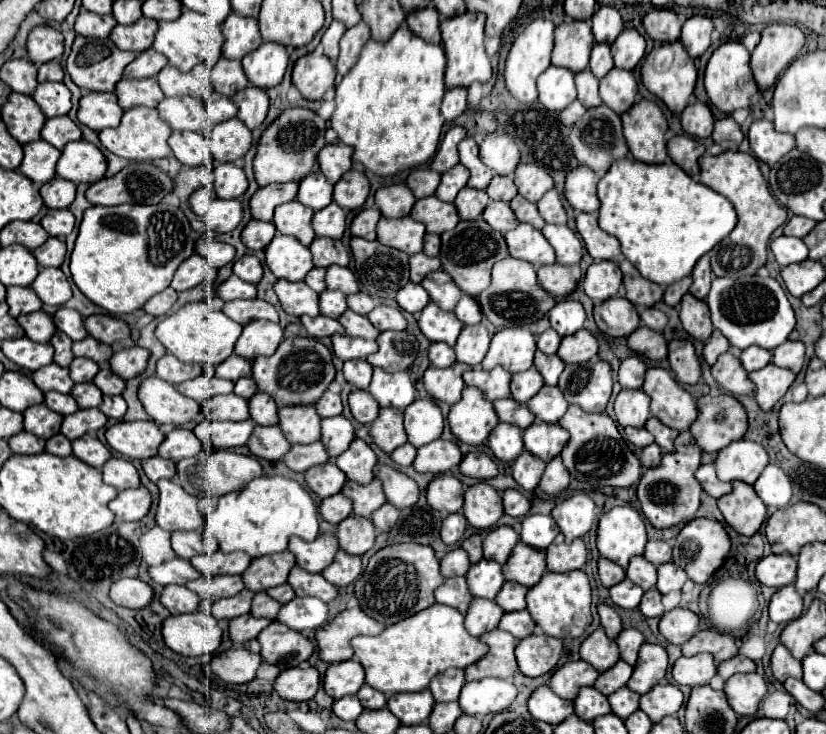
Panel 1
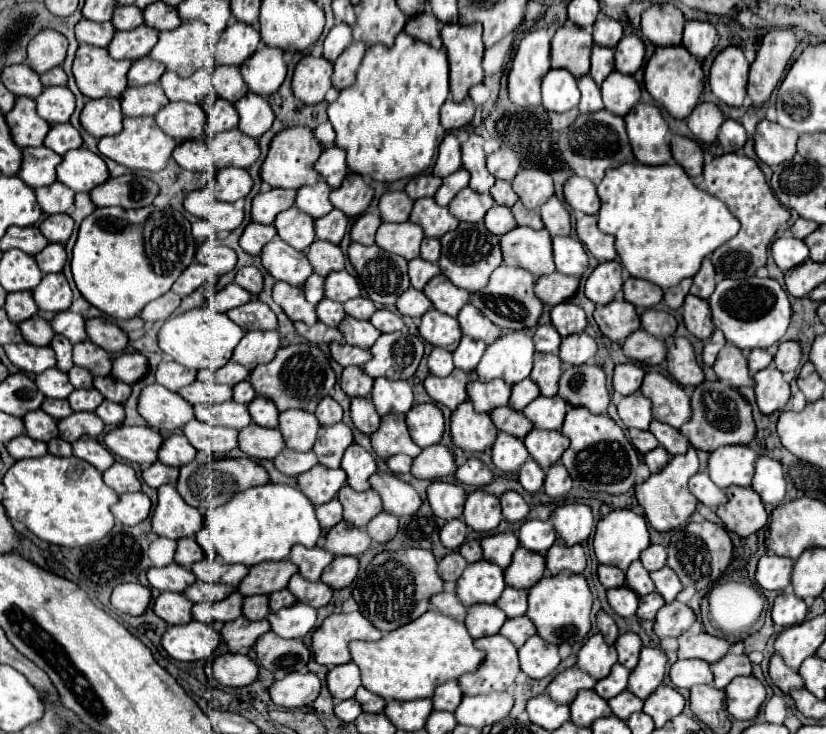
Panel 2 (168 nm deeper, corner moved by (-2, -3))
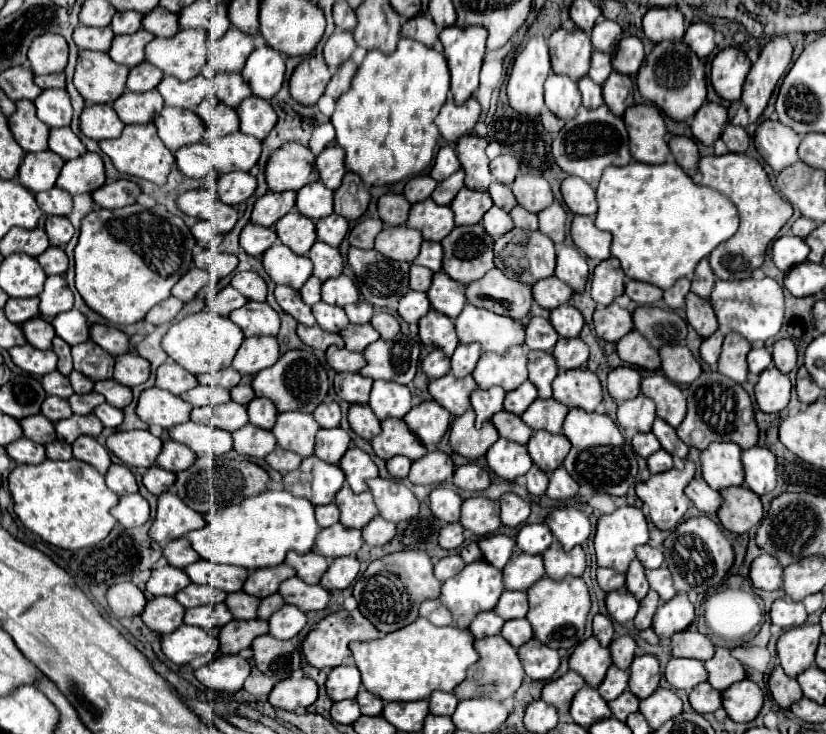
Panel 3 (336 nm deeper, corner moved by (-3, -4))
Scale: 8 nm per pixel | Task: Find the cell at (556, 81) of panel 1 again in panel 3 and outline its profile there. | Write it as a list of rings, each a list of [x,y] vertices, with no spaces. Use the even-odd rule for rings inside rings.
[[[550,73],[550,77],[546,79],[544,97],[546,97],[546,107],[556,117],[562,117],[564,121],[576,117],[576,111],[582,101],[578,83],[572,81],[570,77],[558,75],[558,73]]]

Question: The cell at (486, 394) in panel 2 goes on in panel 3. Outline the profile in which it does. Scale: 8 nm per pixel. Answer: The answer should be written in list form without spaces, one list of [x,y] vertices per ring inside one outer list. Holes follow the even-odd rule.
[[[490,387],[490,389],[474,389],[470,395],[472,409],[476,411],[476,425],[480,427],[484,421],[488,421],[494,413],[502,411],[506,391],[502,387]]]

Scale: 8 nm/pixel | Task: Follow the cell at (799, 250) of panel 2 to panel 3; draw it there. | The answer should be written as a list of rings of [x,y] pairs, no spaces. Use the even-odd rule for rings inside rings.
[[[784,235],[778,237],[772,245],[772,261],[784,273],[794,265],[806,261],[806,257],[808,257],[808,245],[804,243],[802,237]]]

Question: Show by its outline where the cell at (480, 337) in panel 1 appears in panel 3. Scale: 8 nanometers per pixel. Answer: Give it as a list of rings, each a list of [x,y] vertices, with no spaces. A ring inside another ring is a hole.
[[[468,343],[468,345],[458,345],[454,355],[452,355],[452,373],[456,377],[466,377],[474,371],[476,361],[480,357],[480,345],[478,343]]]

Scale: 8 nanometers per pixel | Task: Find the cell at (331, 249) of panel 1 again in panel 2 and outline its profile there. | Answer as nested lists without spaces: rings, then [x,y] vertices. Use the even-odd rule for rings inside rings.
[[[315,240],[309,246],[307,258],[319,276],[327,276],[333,270],[345,268],[345,256],[343,256],[341,248],[335,244],[323,242],[323,240]]]

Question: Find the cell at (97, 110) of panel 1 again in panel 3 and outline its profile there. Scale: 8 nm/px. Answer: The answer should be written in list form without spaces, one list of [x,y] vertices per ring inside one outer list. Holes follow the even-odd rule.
[[[88,105],[80,115],[80,129],[86,137],[102,141],[120,137],[124,123],[114,113],[112,105]]]

